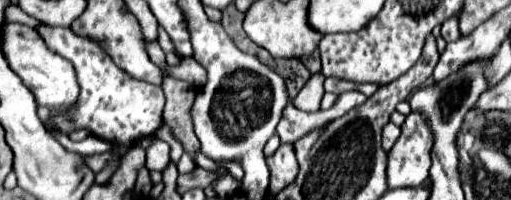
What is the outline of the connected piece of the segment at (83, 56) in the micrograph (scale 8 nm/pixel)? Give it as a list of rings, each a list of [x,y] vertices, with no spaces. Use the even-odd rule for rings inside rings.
[[[41,25],[37,31],[45,39],[47,47],[69,59],[77,71],[77,81],[81,87],[79,101],[73,105],[71,111],[65,111],[63,115],[53,115],[53,121],[63,133],[81,127],[91,131],[95,137],[109,141],[111,145],[133,147],[139,137],[153,135],[161,127],[165,95],[159,85],[133,79],[129,73],[119,69],[95,41],[75,35],[67,27]]]

